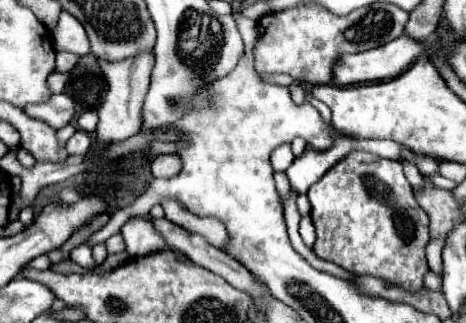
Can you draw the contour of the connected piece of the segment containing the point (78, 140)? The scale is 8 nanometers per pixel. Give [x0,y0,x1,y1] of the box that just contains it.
[66,130,90,156]

